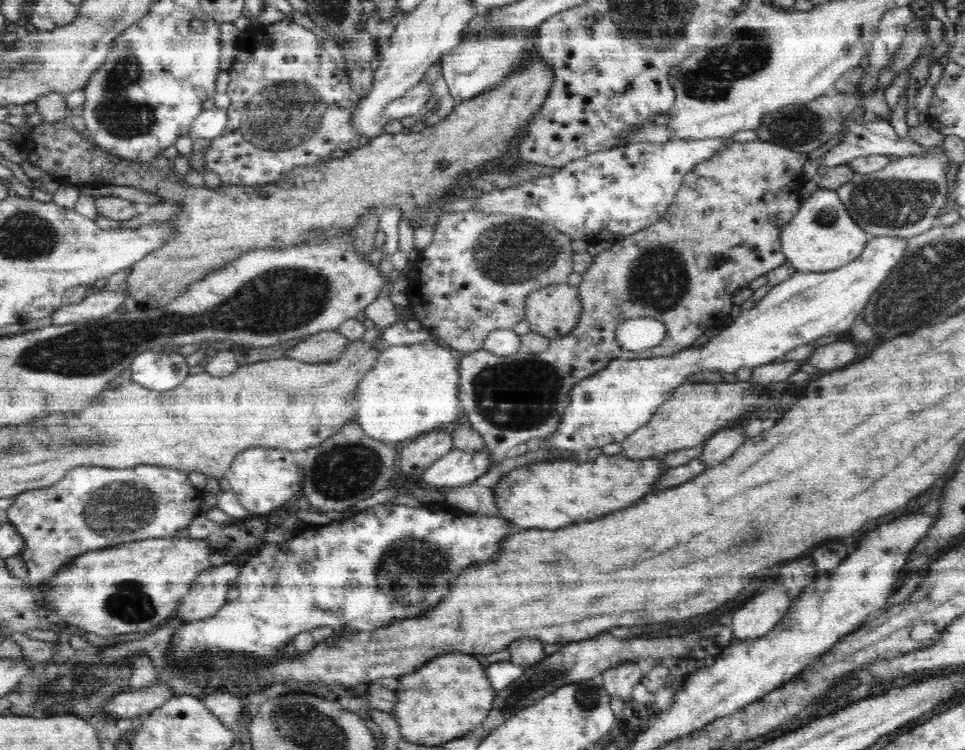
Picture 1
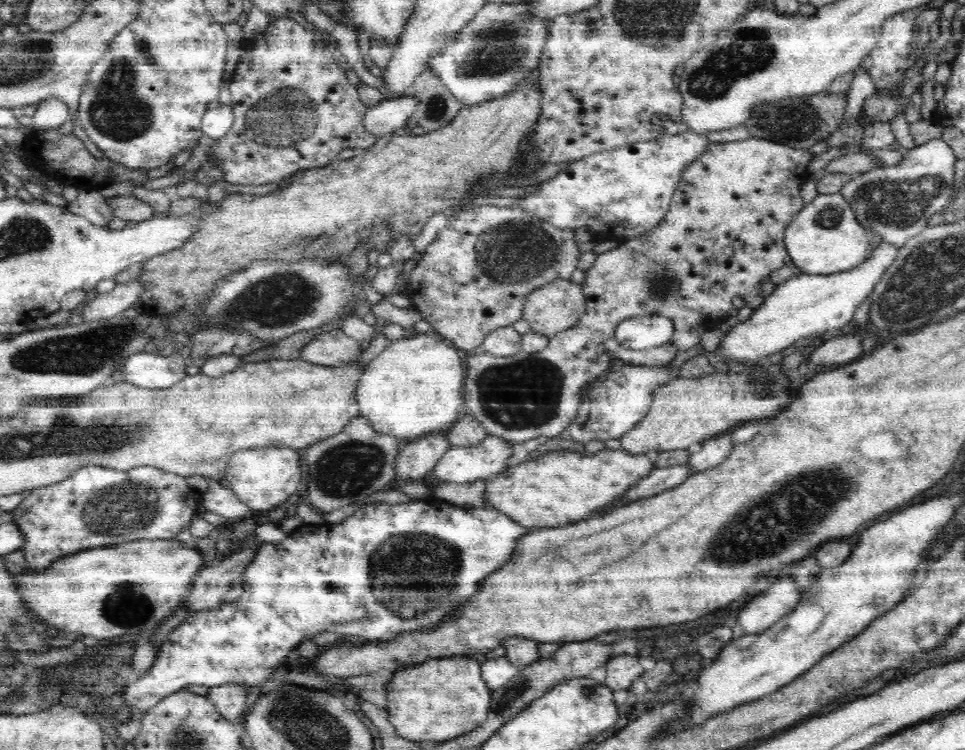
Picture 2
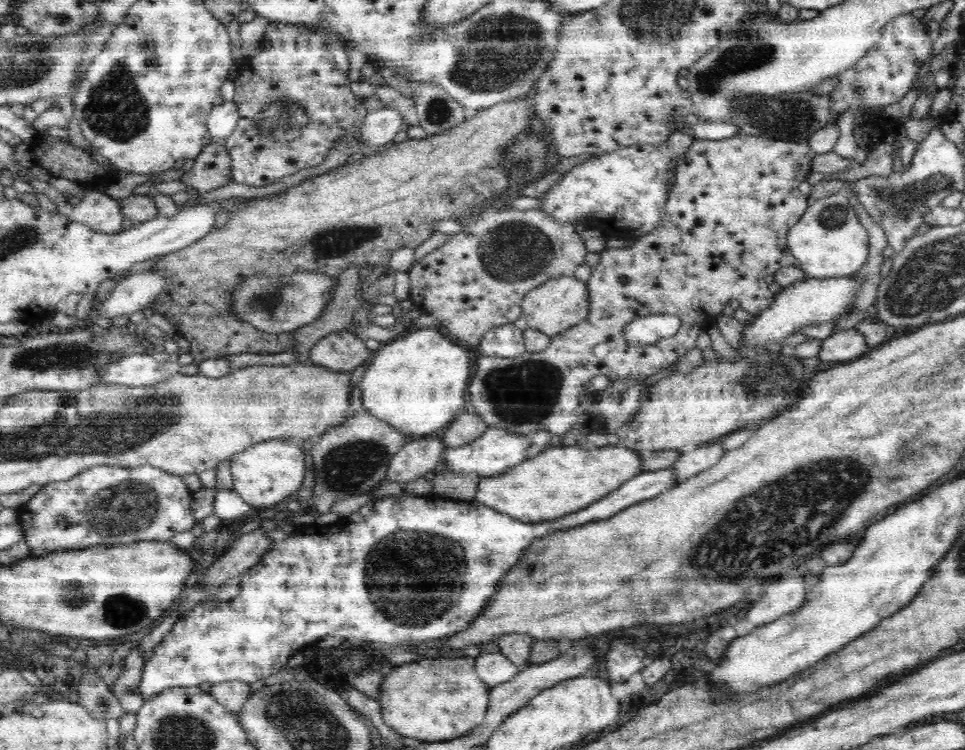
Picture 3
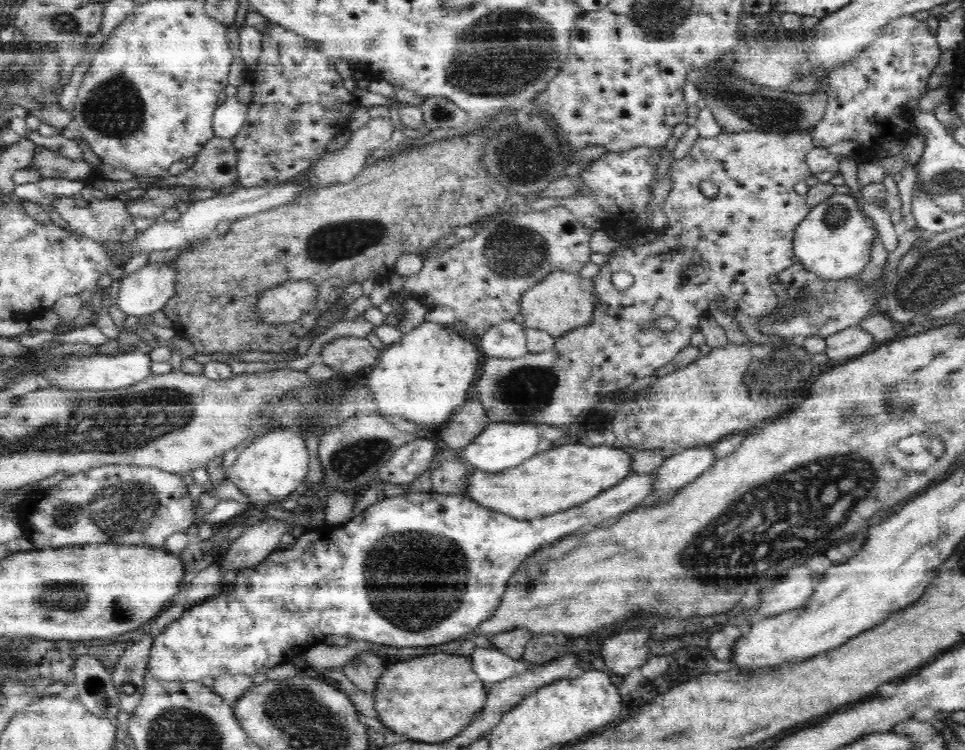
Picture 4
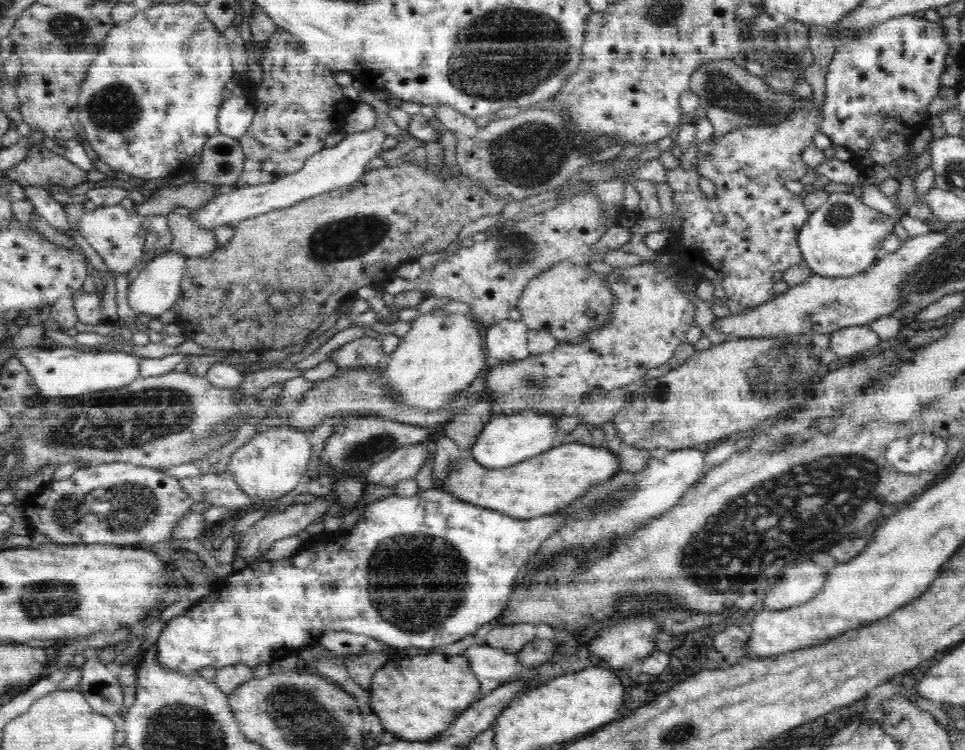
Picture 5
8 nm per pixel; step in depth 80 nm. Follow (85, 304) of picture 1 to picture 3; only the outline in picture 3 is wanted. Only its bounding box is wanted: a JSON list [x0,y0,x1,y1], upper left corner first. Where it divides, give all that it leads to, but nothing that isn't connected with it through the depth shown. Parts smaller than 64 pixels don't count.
[96,269,164,318]

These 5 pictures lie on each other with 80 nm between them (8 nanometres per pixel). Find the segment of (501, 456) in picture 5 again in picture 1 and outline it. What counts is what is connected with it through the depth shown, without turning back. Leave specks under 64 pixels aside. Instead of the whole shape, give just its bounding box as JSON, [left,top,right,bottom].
[420,446,489,490]

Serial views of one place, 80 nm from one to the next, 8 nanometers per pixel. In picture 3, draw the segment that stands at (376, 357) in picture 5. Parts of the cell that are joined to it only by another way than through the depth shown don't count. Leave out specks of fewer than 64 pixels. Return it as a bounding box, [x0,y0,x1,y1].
[309,329,374,373]

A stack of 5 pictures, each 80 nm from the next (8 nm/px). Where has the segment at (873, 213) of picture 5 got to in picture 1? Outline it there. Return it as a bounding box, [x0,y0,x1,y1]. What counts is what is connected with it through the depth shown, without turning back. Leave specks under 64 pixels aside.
[781,186,869,272]

